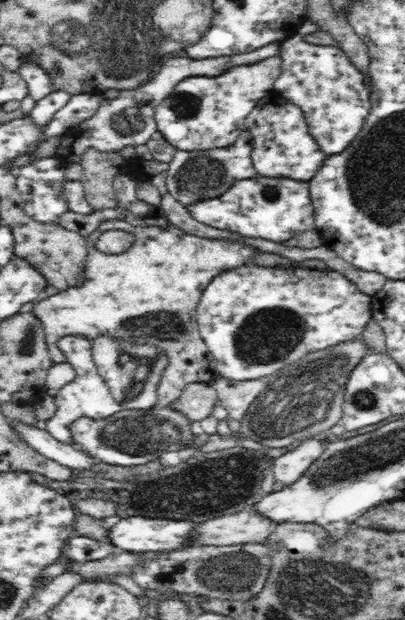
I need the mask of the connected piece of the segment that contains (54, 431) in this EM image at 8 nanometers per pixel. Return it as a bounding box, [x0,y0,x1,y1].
[45,336,124,444]

